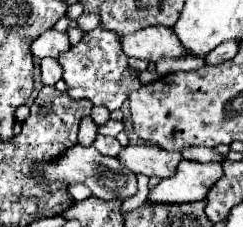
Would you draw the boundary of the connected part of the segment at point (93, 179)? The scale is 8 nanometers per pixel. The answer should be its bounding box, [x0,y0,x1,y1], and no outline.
[42,146,138,200]

